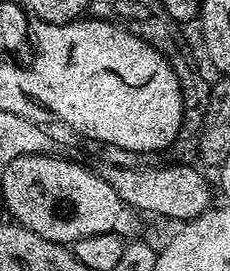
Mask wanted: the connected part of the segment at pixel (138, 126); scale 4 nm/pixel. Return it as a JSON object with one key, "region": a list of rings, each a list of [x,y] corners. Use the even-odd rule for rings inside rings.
{"region":[[[82,18],[70,24],[33,24],[33,92],[57,108],[58,121],[70,124],[81,136],[114,144],[128,152],[161,152],[179,134],[185,102],[179,78],[162,52],[150,48],[112,20]]]}

